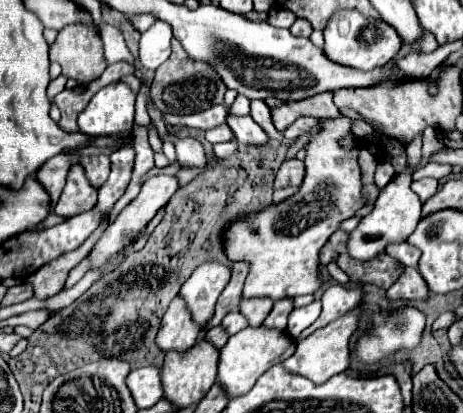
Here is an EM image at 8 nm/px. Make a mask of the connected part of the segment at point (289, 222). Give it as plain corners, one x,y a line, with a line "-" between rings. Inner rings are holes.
349,117
321,123
307,145
305,177
299,191
281,203
271,203
261,211
247,213
243,219
223,229
221,241
227,249
227,257
249,263
243,297
271,297
277,301
285,295
297,297
323,287
319,261
323,243
345,219
353,217
367,203
361,193
361,169
357,161
363,143
355,141
353,149
341,145
343,137
351,133
351,127
353,121

